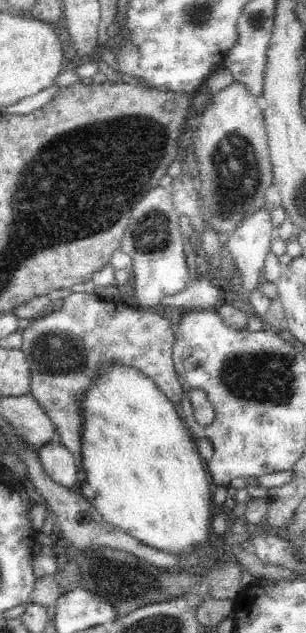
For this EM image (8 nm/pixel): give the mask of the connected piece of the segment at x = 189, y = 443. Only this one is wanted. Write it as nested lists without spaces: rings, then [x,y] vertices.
[[[104,366],[102,374],[95,379],[95,386],[86,391],[85,399],[82,402],[83,407],[83,436],[82,436],[82,462],[87,475],[85,483],[78,484],[79,493],[97,509],[103,516],[103,519],[111,525],[117,526],[121,531],[133,535],[141,543],[161,549],[172,555],[183,554],[183,551],[194,550],[196,546],[205,547],[209,545],[209,525],[216,507],[213,505],[211,489],[209,489],[209,479],[207,479],[207,469],[205,469],[205,460],[200,456],[196,439],[191,435],[191,431],[185,424],[185,420],[175,409],[175,404],[157,387],[154,381],[151,381],[140,371],[126,366]]]

